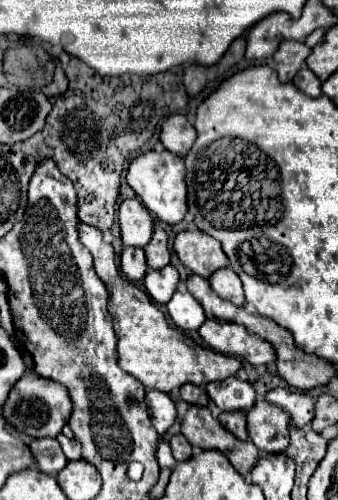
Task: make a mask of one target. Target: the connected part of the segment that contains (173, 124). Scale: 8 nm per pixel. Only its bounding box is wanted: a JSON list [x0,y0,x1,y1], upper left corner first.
[160,114,196,156]

